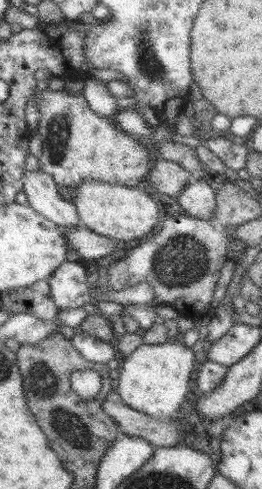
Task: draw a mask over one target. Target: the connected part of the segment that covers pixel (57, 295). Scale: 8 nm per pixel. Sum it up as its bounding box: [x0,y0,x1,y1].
[47,261,92,310]

